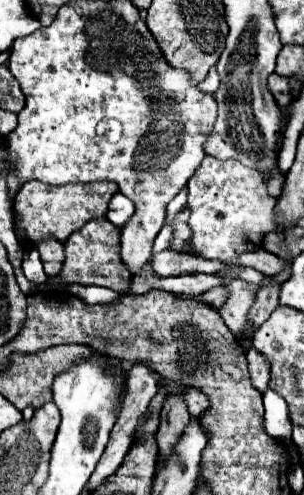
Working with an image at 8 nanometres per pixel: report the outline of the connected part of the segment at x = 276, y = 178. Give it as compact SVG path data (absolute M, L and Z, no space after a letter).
M272 170L270 178L268 178L268 192L270 192L270 196L278 198L280 192L282 192L282 186L284 186L284 174L280 170Z

